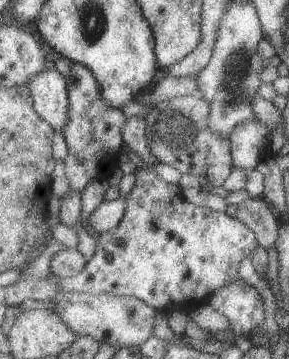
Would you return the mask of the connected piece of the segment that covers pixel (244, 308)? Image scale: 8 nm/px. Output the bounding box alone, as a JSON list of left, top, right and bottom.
[207,279,265,336]

